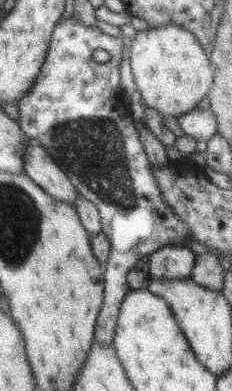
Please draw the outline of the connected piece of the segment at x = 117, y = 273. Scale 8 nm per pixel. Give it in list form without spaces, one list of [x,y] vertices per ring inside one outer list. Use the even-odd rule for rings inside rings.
[[[59,19],[53,26],[49,46],[33,85],[25,96],[16,102],[19,110],[17,124],[25,134],[39,141],[39,145],[49,153],[55,164],[61,168],[81,197],[95,205],[99,213],[101,232],[109,242],[109,256],[103,265],[102,304],[94,326],[93,341],[111,344],[115,323],[123,297],[130,291],[126,275],[141,256],[151,255],[155,250],[171,244],[184,246],[183,237],[190,236],[185,226],[170,212],[163,202],[161,190],[151,174],[151,167],[133,124],[128,102],[119,85],[119,64],[124,44],[122,37],[105,34],[95,26],[83,26],[75,19]],[[93,50],[105,50],[110,58],[105,63],[93,61]]]

